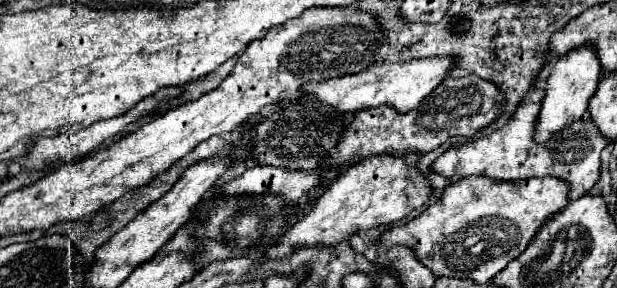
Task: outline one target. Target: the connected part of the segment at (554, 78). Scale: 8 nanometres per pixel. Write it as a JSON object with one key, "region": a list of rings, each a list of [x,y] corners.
{"region":[[[579,48],[571,50],[569,54],[561,56],[547,78],[547,88],[545,88],[545,98],[541,106],[541,114],[537,118],[537,128],[535,128],[535,142],[547,144],[551,136],[559,134],[563,128],[571,126],[573,122],[579,122],[587,110],[587,100],[595,94],[597,84],[601,80],[601,66],[595,58],[595,52],[591,48]]]}

